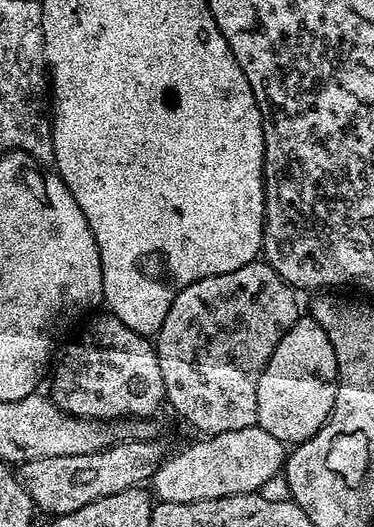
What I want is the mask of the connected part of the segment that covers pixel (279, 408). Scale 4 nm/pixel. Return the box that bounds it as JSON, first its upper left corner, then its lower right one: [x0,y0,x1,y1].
[257,318,336,446]

